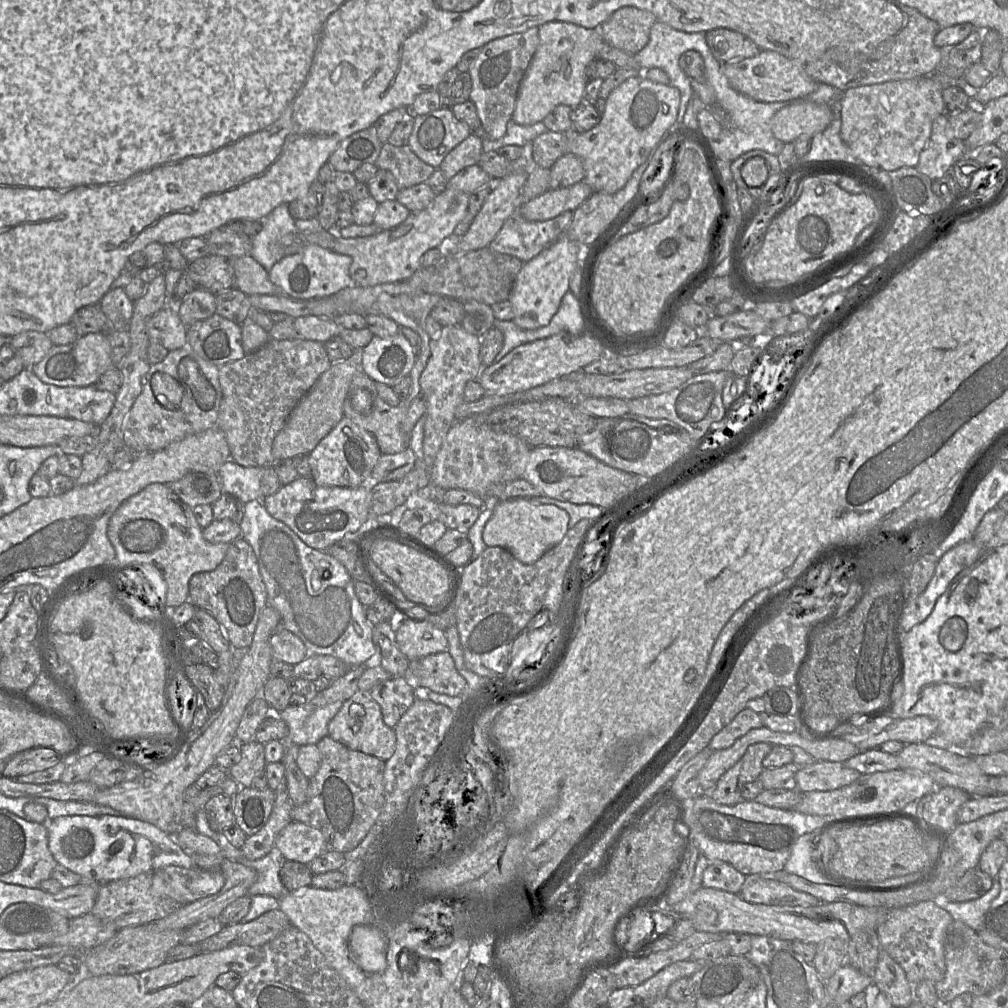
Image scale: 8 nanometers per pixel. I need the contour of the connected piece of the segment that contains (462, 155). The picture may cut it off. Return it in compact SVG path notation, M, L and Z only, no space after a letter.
M471 133L446 155L437 169L449 180L461 170L477 164L482 153L481 138Z

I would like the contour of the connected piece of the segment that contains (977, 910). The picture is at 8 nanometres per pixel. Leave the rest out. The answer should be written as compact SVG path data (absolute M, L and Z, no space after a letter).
M995 877L992 888L980 898L966 902L944 901L941 905L952 916L953 920L962 921L977 931L982 928L985 916L999 892L1000 884Z

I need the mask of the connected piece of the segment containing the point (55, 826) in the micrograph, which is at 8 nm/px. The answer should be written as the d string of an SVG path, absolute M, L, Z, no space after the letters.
M59 816L53 820L46 819L42 824L48 830L48 847L57 864L79 874L82 881L106 883L114 880L130 878L146 872L155 872L166 866L174 865L194 868L196 865L190 855L176 843L175 839L156 826L123 816Z

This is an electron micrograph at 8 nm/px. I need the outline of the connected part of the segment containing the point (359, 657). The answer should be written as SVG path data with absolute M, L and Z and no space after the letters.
M233 460L224 463L218 476L225 493L238 498L244 504L244 517L240 523L242 535L252 547L259 571L267 591L267 605L281 616L284 629L296 635L309 653L330 655L343 661L349 669L368 665L375 655L372 641L373 626L367 620L365 607L357 598L354 580L346 568L327 551L316 550L306 545L285 523L272 517L262 503L261 479L268 467L244 467Z

